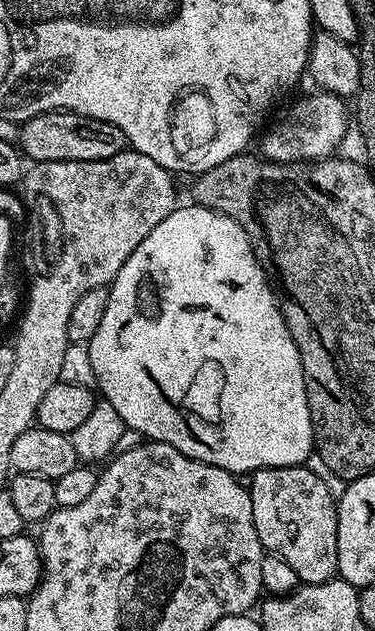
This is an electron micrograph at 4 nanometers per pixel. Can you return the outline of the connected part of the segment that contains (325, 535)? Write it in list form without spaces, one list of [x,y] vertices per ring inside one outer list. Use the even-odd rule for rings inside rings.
[[[307,466],[295,468],[263,468],[251,473],[252,484],[247,485],[250,502],[254,506],[254,530],[262,542],[265,553],[284,559],[294,570],[299,583],[321,584],[337,575],[338,566],[338,514],[337,497],[330,494],[326,482],[318,478]]]

